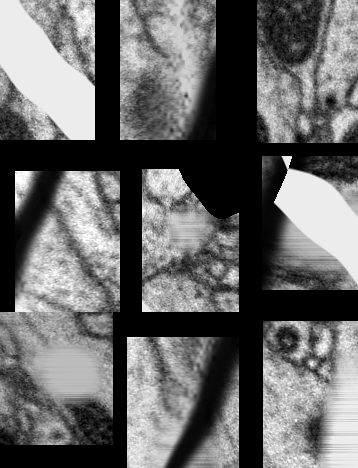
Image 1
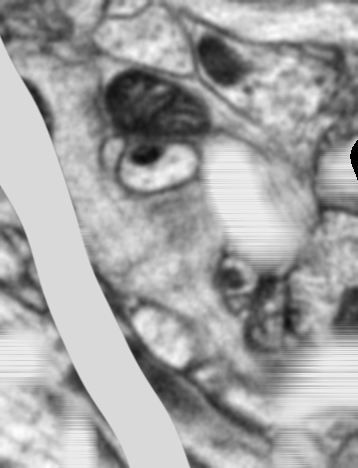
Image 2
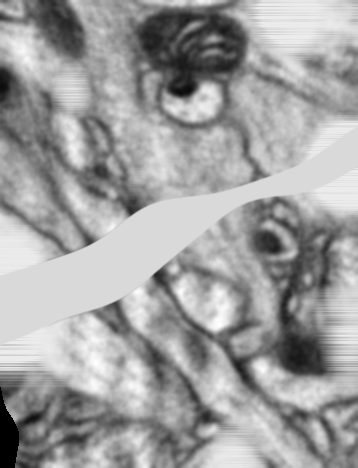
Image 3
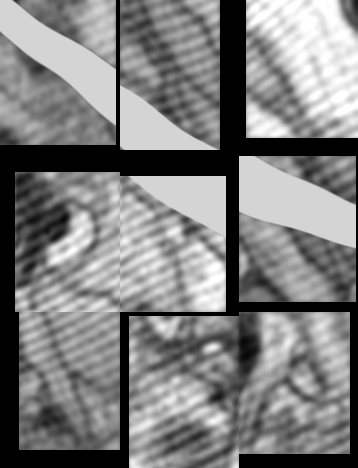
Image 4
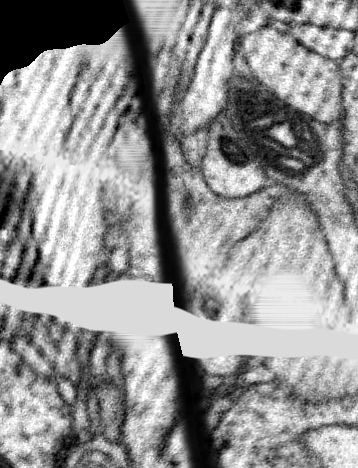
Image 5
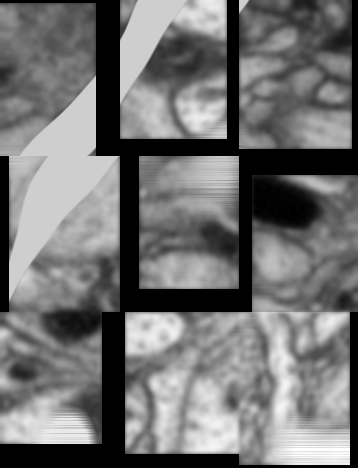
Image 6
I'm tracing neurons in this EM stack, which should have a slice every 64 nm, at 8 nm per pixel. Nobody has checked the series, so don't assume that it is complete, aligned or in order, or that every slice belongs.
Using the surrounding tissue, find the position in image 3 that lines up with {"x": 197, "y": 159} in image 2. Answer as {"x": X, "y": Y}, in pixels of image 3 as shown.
{"x": 222, "y": 101}

